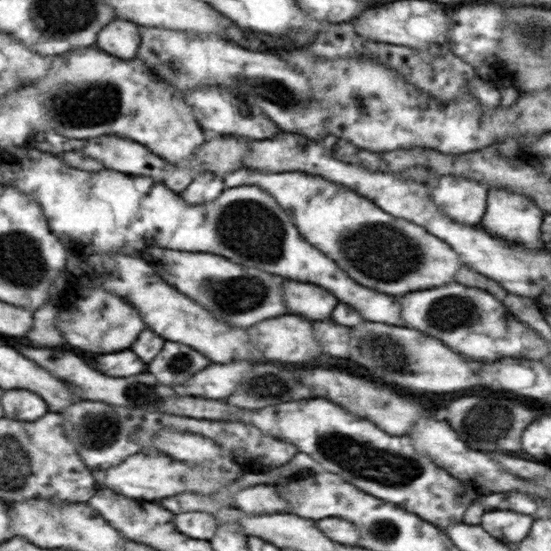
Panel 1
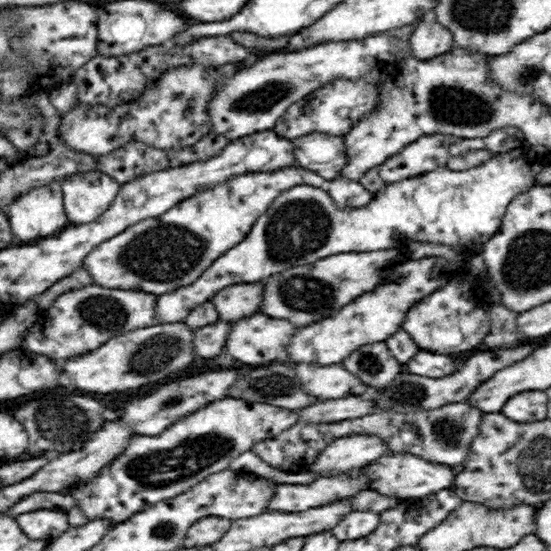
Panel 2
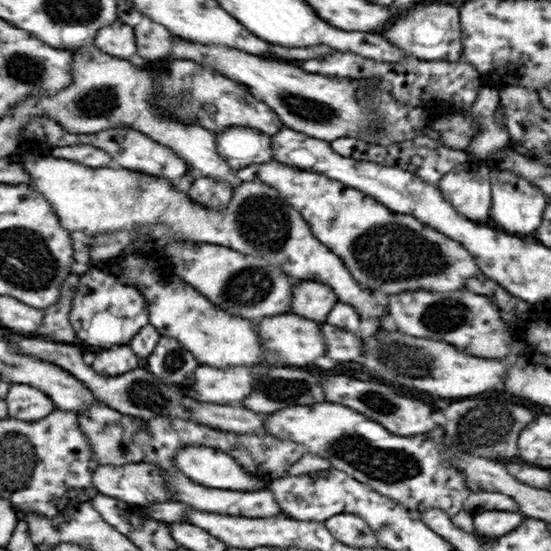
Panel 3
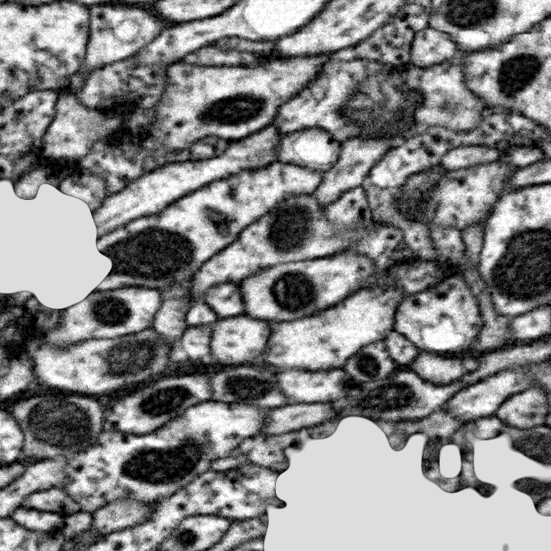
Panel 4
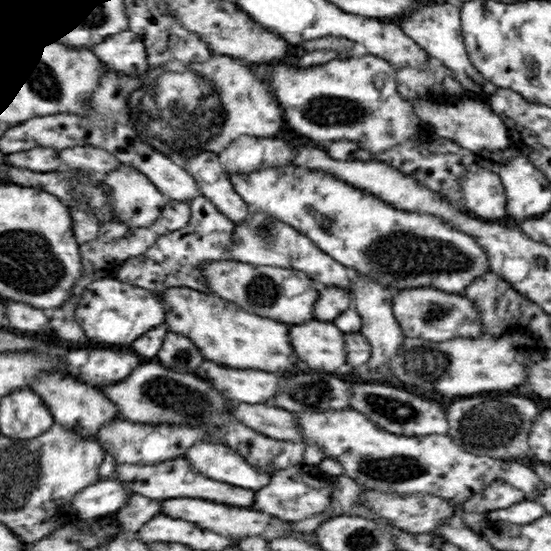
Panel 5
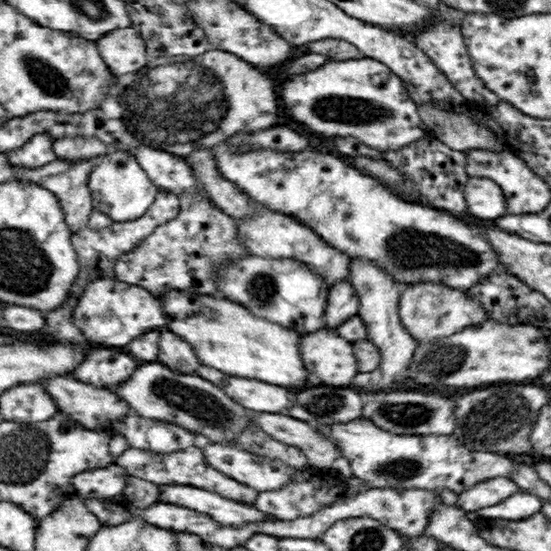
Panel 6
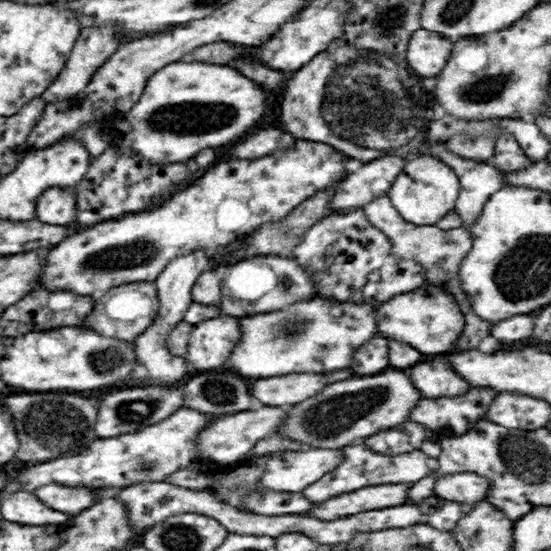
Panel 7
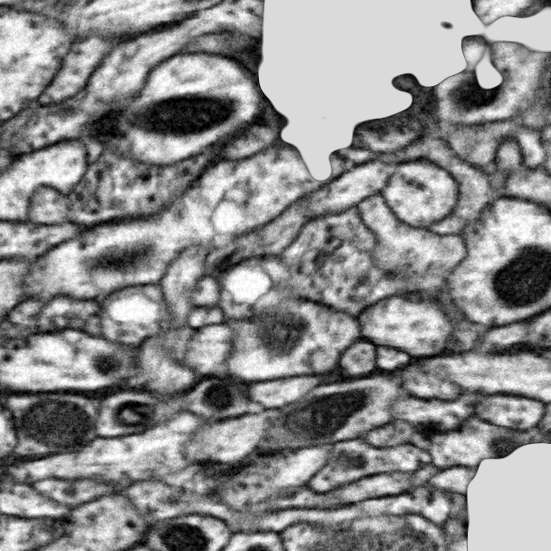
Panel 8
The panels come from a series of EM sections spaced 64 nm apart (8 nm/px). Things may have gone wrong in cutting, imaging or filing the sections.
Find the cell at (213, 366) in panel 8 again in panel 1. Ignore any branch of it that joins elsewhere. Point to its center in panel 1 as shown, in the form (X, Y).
(289, 338)

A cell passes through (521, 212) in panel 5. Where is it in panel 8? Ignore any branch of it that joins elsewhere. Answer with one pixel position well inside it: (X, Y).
(60, 165)

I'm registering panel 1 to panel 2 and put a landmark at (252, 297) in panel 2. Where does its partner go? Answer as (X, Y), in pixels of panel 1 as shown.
(298, 297)

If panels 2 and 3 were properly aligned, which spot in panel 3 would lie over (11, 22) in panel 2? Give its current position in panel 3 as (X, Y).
(540, 17)

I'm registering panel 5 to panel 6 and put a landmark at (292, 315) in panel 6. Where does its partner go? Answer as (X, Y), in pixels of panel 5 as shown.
(292, 308)

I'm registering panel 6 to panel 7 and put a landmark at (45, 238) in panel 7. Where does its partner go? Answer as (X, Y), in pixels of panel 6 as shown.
(504, 229)

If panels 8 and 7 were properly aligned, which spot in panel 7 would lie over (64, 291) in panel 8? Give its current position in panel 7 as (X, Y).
(62, 288)

